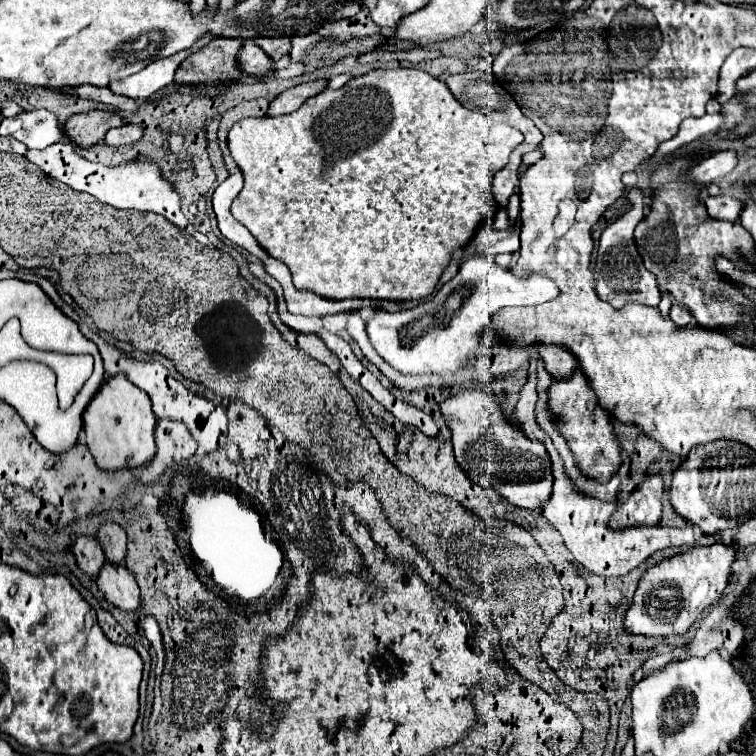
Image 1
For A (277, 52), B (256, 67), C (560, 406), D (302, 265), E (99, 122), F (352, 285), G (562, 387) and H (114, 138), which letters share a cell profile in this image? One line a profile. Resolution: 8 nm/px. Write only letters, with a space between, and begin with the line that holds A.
A
B
C G
D F
E
H

